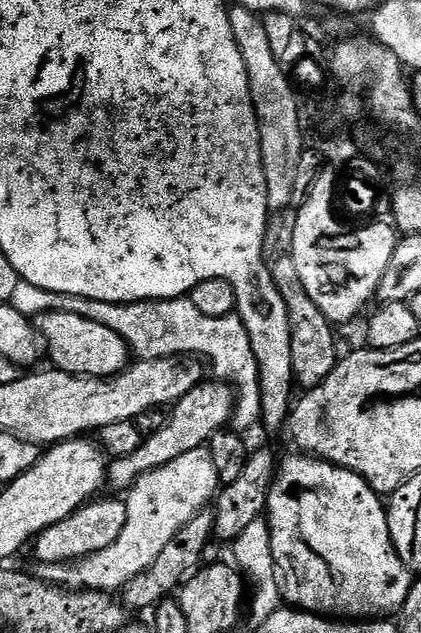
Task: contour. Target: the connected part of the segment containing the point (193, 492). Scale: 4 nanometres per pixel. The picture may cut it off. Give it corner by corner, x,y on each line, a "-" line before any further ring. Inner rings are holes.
208,449
191,450
178,456
178,460
174,460
157,470
152,470
149,474
142,475
132,485
131,490
127,491
128,519
126,520
126,528
122,528
118,540
114,540
114,544
110,544
110,548
106,548
102,552
94,552
78,562
50,562
41,565
38,570
39,577
49,584
55,584
69,590
123,591
125,584
134,580
134,576
149,570
158,560
158,556
162,556
162,548
166,548
166,544
170,544
170,540
174,540
178,531
217,497
219,486
218,472
214,472
214,464
210,460

